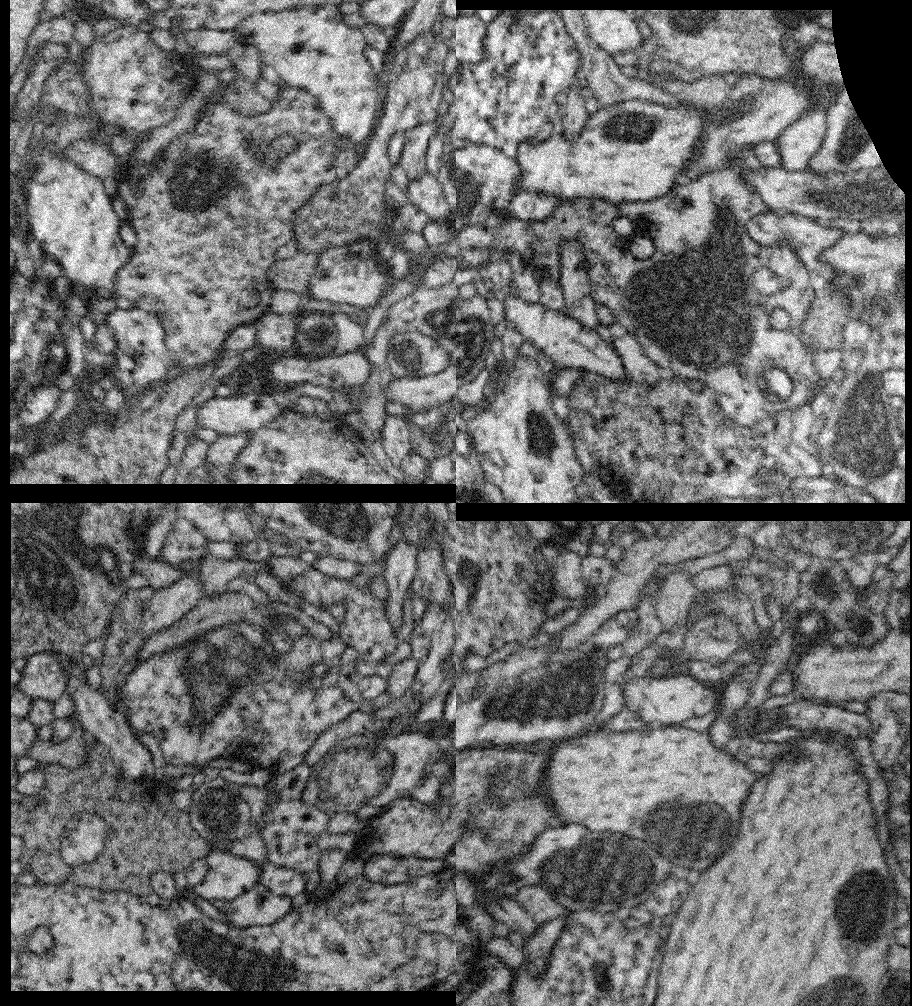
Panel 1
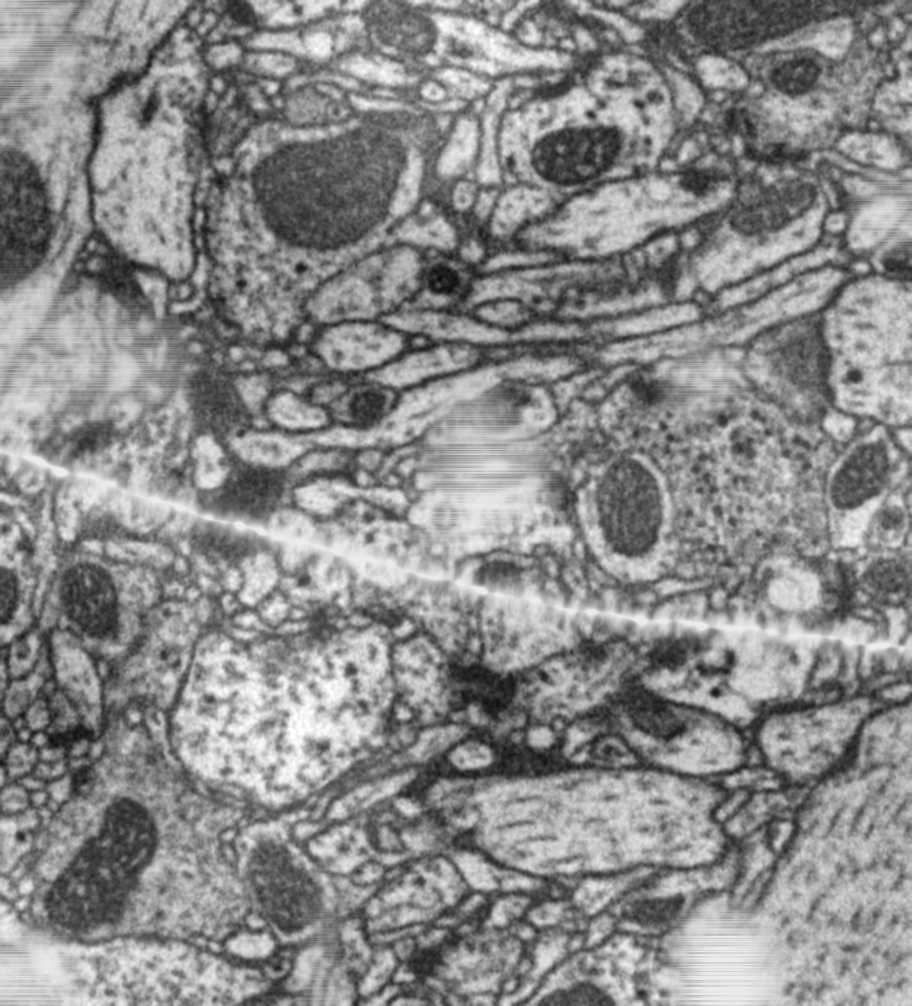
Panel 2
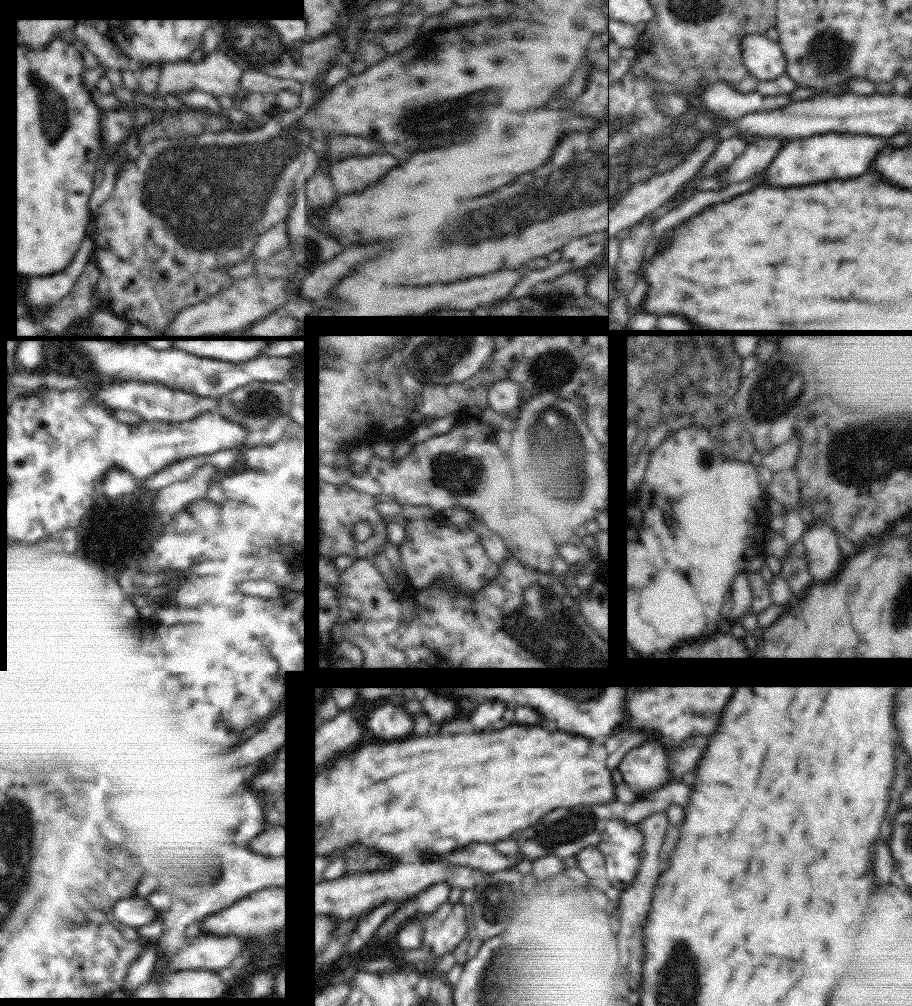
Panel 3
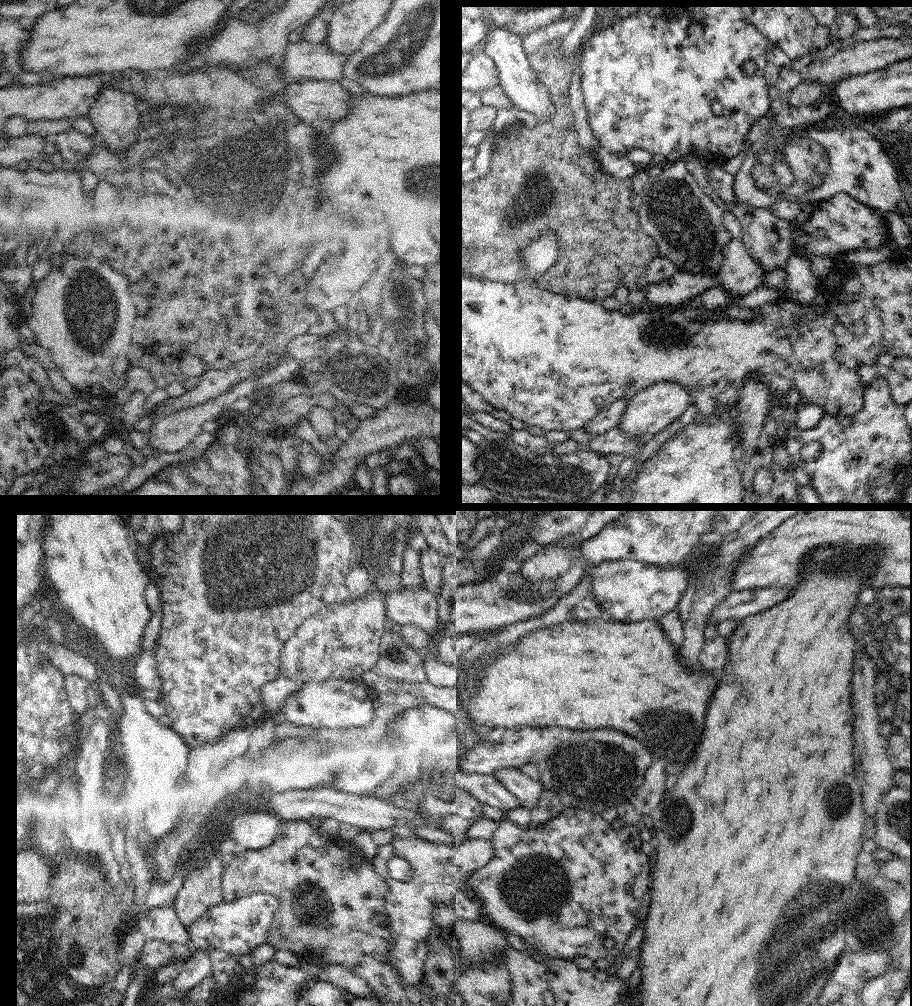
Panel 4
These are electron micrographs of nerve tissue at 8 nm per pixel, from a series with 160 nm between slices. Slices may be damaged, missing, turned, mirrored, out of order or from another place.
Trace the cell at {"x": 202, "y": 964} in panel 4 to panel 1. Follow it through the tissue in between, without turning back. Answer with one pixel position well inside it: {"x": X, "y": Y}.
{"x": 169, "y": 604}

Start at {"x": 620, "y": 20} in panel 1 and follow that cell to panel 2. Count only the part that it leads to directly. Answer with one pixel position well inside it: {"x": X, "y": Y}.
{"x": 713, "y": 71}

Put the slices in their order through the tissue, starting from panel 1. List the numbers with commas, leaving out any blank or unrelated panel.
1, 4, 2, 3

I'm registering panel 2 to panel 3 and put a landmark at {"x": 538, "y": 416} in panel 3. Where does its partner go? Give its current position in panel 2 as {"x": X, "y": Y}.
{"x": 610, "y": 482}

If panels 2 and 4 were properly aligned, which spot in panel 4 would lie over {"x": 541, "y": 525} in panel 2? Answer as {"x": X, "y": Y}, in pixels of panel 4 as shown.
{"x": 2, "y": 346}

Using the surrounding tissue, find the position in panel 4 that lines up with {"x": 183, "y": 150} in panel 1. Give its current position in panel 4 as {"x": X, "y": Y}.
{"x": 222, "y": 553}

